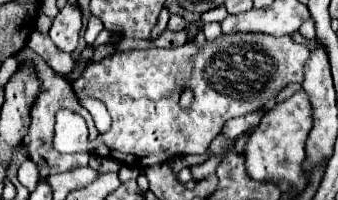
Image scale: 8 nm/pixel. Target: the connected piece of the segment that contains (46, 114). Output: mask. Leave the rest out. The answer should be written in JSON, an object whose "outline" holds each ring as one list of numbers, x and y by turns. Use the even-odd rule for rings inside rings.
{"outline":[[39,56,33,58,37,62,37,68,39,68,39,76,43,80,43,86,41,86,41,92,39,92,39,98,35,100,33,108,31,108,31,126,29,126,29,132,27,136,23,138,23,144,25,148,29,150,29,158,35,162,35,166,39,166,39,176,45,178,47,174,59,174,59,172,67,172,67,170,75,170,75,168,81,168,81,166,87,166,87,160,89,160,89,154,87,152,81,152,81,154,59,154,55,148,53,148,53,126,55,126,55,114,63,108,79,114,85,118,87,122,87,128,89,128,89,140,93,140,99,132,93,124,93,118,91,114,77,102,75,94,71,92,71,82,65,80,59,72,55,72,49,64,45,64]]}

